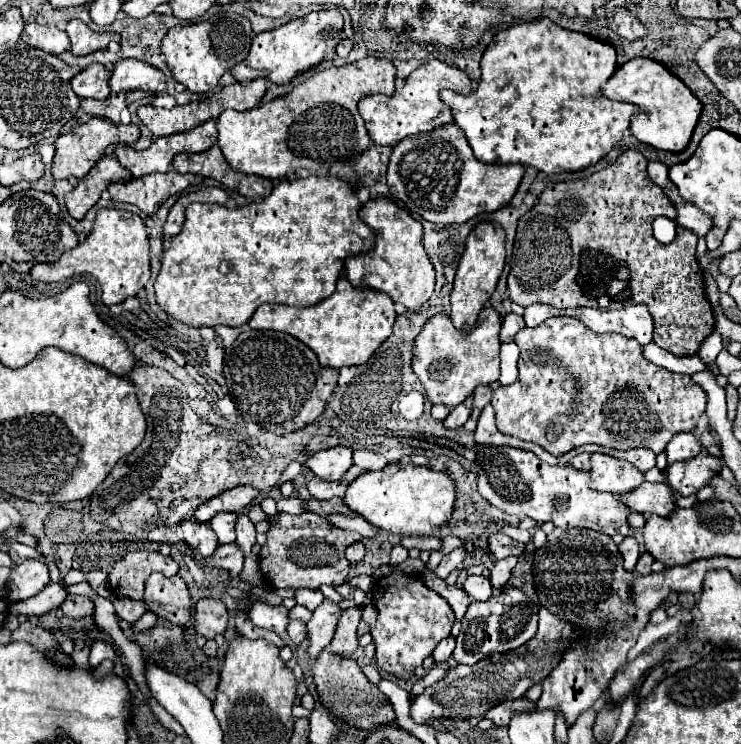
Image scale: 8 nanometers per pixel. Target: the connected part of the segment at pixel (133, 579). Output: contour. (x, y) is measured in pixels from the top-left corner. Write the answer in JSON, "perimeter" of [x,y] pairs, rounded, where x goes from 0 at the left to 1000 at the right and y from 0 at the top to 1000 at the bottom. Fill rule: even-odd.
{"perimeter":[[[185,739],[155,758],[155,763],[147,769],[147,788],[152,796],[166,798],[177,806],[193,806],[196,780],[206,769],[236,774],[242,769],[242,758],[217,742]]]}

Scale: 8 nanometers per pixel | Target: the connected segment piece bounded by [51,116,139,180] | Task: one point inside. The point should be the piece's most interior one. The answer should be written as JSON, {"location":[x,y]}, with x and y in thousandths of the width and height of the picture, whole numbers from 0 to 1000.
{"location":[103,203]}

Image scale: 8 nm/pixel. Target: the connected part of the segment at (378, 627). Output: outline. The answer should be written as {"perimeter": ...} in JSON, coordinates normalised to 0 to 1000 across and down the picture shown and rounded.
{"perimeter":[[[538,763],[517,777],[509,777],[501,796],[503,812],[511,823],[509,839],[501,844],[503,866],[509,871],[509,898],[533,911],[552,914],[560,898],[584,879],[587,868],[609,852],[614,825],[609,825],[603,806],[587,798],[587,793],[582,793],[565,774],[549,772]]]}

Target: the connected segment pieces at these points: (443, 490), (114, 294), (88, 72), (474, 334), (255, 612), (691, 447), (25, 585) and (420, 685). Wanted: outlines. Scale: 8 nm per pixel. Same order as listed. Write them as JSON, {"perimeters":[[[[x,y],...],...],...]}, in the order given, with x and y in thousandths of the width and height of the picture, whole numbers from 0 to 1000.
{"perimeters":[[[[525,624],[517,632],[509,634],[495,634],[484,642],[479,642],[468,661],[466,661],[466,677],[490,694],[501,707],[514,710],[525,718],[538,718],[538,720],[590,720],[598,707],[606,704],[609,691],[611,691],[611,677],[614,677],[614,648],[601,637],[601,634],[587,634],[579,632],[576,626],[538,626],[538,624]]],[[[155,280],[134,282],[126,298],[126,309],[115,320],[115,325],[88,339],[72,355],[50,355],[42,363],[42,371],[45,376],[53,379],[80,379],[85,374],[96,374],[112,366],[134,376],[139,390],[136,403],[144,411],[163,409],[166,403],[171,403],[174,398],[185,398],[188,390],[196,387],[201,376],[201,323],[198,323],[196,301],[188,293],[188,288],[155,282]]],[[[120,86],[109,99],[96,105],[96,116],[107,132],[139,134],[147,129],[147,105],[150,94],[139,86]]],[[[665,411],[649,417],[646,433],[633,449],[617,444],[601,419],[574,433],[571,446],[560,457],[557,500],[568,511],[582,543],[614,548],[636,532],[646,516],[663,516],[673,508],[673,441],[676,425]]],[[[344,806],[336,817],[336,833],[350,844],[360,844],[360,847],[374,849],[387,866],[393,866],[393,860],[387,855],[387,847],[385,847],[385,841],[390,836],[390,828],[387,828],[387,817],[382,812],[366,815],[355,806]]],[[[933,581],[911,583],[911,586],[906,589],[906,594],[900,597],[900,602],[897,602],[900,624],[916,621],[916,618],[933,618],[933,616],[938,616],[943,608],[946,608],[946,594],[943,594]]],[[[31,753],[9,780],[15,806],[36,806],[66,785],[66,763],[53,753]]],[[[587,892],[587,895],[574,906],[574,911],[568,911],[568,914],[557,922],[557,933],[560,933],[560,935],[568,933],[576,922],[582,922],[582,919],[587,919],[592,911],[598,911],[598,909],[601,909],[601,898],[603,898],[603,895],[598,895],[598,892],[592,892],[592,895]]]]}

